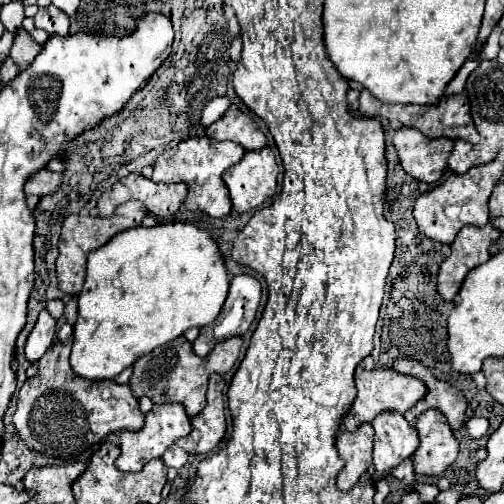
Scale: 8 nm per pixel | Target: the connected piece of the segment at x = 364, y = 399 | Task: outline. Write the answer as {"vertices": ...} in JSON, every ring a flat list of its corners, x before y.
{"vertices":[[362,366,356,368,356,390,358,390,358,394,356,394,348,414,342,418,342,424,346,430,354,430,364,422,372,422,384,410,398,410,400,414,404,414,408,408,412,408,426,394,424,382,420,382,412,376,398,374,392,368,364,370]]}

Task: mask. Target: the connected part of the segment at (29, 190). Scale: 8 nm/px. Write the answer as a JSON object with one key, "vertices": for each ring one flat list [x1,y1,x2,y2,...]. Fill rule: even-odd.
{"vertices":[[38,170,38,174,32,176,32,178,28,178,28,182,24,184,24,192,26,192,26,196,28,196,28,194,30,194,30,196,32,196,32,194,34,194,34,196,44,196,44,194,48,194,48,192,52,192,52,190,58,188,60,178,62,178,60,172]]}

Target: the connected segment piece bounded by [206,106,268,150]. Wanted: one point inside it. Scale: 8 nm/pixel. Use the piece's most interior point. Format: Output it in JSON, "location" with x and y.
{"location":[238,126]}

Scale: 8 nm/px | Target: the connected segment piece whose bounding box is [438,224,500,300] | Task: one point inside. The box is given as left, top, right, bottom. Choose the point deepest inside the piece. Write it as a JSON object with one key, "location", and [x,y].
{"location":[470,249]}

